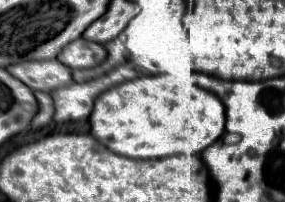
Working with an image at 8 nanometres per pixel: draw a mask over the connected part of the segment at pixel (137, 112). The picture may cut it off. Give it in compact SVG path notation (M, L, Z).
M182 71L182 75L177 77L167 74L142 75L134 81L108 89L94 103L94 111L90 115L90 125L92 125L90 133L114 153L134 159L162 159L180 153L192 153L192 155L202 153L224 133L226 109L224 103L214 93L198 87L195 81L198 73L201 72Z

